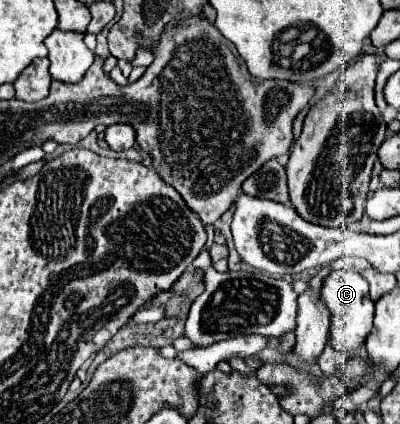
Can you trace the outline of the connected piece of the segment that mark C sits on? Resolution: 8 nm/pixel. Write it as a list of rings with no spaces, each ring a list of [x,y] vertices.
[[[332,270],[320,288],[320,300],[328,306],[332,312],[332,346],[334,350],[342,354],[352,354],[358,346],[364,344],[366,336],[372,330],[372,316],[374,316],[374,304],[368,296],[368,282],[362,274],[358,272],[348,272],[348,270]]]

